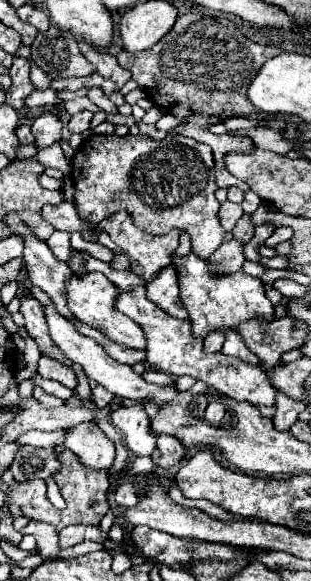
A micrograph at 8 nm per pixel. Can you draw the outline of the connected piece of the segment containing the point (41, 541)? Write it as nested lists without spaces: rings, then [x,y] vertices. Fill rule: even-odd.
[[[29,521],[23,529],[21,529],[23,535],[33,535],[37,539],[37,547],[41,549],[41,557],[47,561],[47,559],[55,559],[59,555],[59,537],[57,537],[57,531],[53,525],[49,523],[37,523],[37,521]]]

